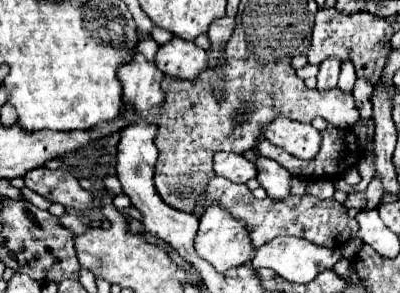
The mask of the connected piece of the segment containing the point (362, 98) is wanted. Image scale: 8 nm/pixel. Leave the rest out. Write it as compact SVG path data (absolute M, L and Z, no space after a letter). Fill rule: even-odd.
M357 79L355 89L353 89L353 97L355 97L355 105L357 105L363 119L371 119L371 93L373 93L373 85L369 81Z

